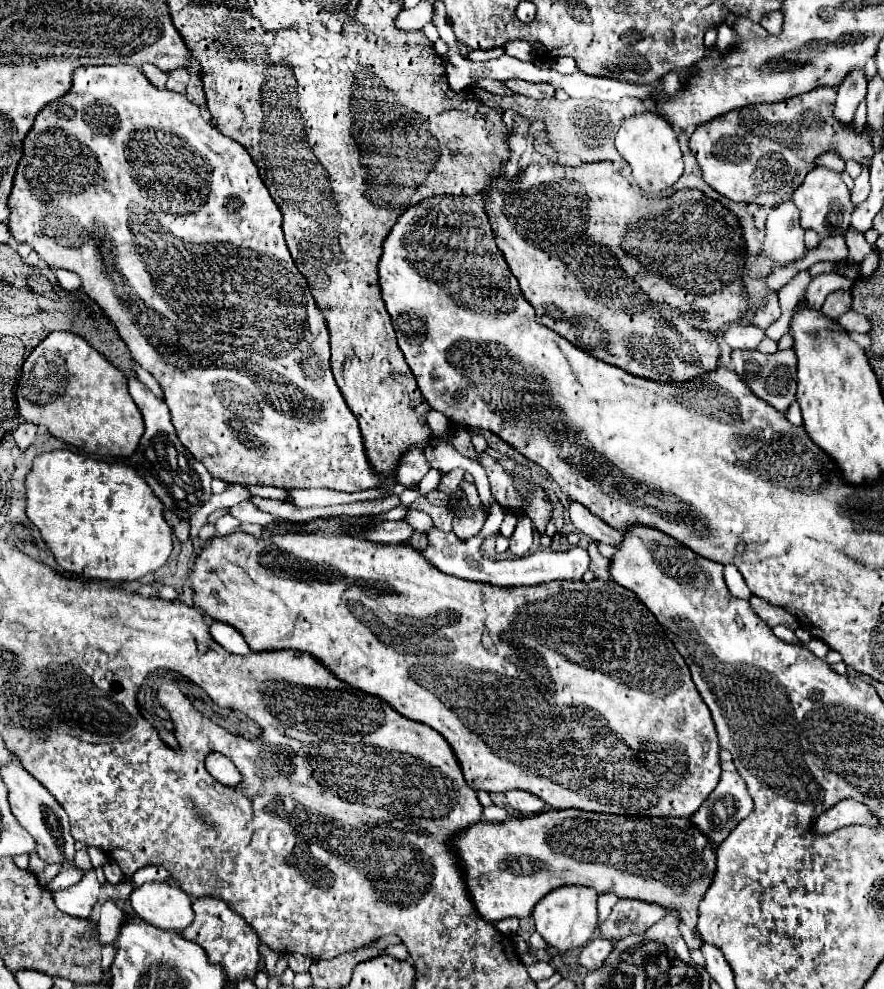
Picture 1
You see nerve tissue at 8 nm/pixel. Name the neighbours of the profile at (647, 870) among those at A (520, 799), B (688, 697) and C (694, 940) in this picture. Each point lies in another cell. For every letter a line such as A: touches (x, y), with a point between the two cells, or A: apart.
A: touches (528, 815)
B: touches (618, 813)
C: touches (687, 926)

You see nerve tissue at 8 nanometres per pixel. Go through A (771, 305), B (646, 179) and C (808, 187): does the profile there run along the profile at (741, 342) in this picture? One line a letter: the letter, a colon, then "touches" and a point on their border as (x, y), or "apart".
A: touches (756, 326)
B: apart
C: apart

